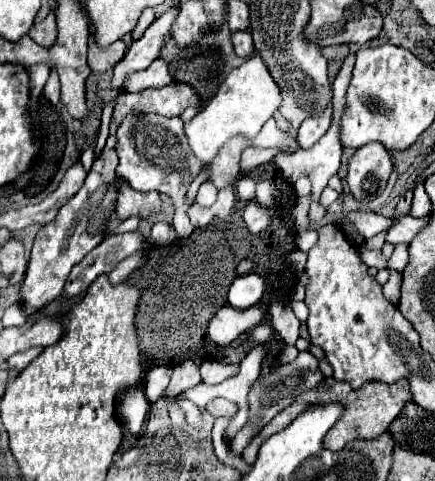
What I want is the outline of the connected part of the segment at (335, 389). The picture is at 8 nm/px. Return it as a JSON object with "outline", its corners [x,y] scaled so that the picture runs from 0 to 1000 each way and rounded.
{"outline":[[[747,786],[743,790],[743,802],[729,802],[724,811],[706,811],[697,819],[687,819],[678,827],[678,836],[660,848],[660,852],[646,852],[600,898],[600,906],[582,911],[577,923],[563,931],[559,940],[559,956],[568,965],[577,965],[586,956],[586,944],[595,936],[595,927],[605,923],[605,911],[618,911],[623,902],[651,894],[669,869],[678,869],[678,861],[687,861],[687,852],[697,852],[697,844],[706,844],[710,836],[789,836],[798,844],[798,861],[789,861],[789,869],[779,869],[779,877],[761,890],[761,902],[752,902],[752,931],[756,936],[784,936],[798,919],[807,919],[811,911],[830,911],[830,915],[857,915],[867,911],[871,902],[890,898],[899,877],[917,865],[922,848],[949,832],[949,819],[940,811],[940,794],[931,786],[903,794],[903,798],[885,798],[885,794],[839,794],[825,811],[811,811],[798,794],[779,794],[770,786]]]}

